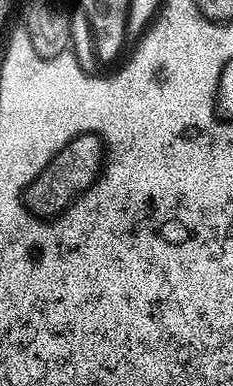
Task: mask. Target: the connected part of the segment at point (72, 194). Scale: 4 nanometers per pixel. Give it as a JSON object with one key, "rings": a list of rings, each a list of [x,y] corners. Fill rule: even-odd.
{"rings":[[[85,132],[82,136],[75,136],[50,162],[36,175],[34,179],[24,186],[24,207],[33,216],[41,220],[50,220],[60,215],[78,199],[84,191],[96,181],[100,169],[104,167],[104,141],[93,132]]]}

